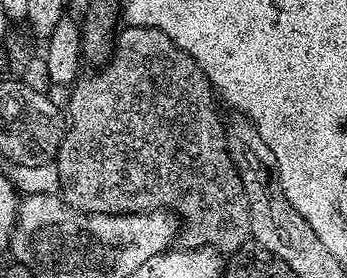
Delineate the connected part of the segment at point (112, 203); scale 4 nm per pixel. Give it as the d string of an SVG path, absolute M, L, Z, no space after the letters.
M129 24L124 27L126 30L116 35L115 50L116 54L108 59L106 68L102 74L97 74L94 78L82 77L80 81L72 87L73 95L69 98L67 105L67 129L65 139L61 141L61 147L57 149L55 155L55 178L60 182L60 197L64 205L70 211L78 210L81 214L92 216L94 214L147 214L150 210L164 210L179 216L181 226L188 226L188 242L218 243L226 248L231 248L241 242L245 237L246 226L248 225L248 215L246 214L245 197L242 197L240 181L233 172L233 167L229 164L229 139L227 137L227 126L217 115L217 106L213 103L215 91L212 84L207 80L207 76L195 64L183 48L171 40L160 28L150 26L138 26Z

